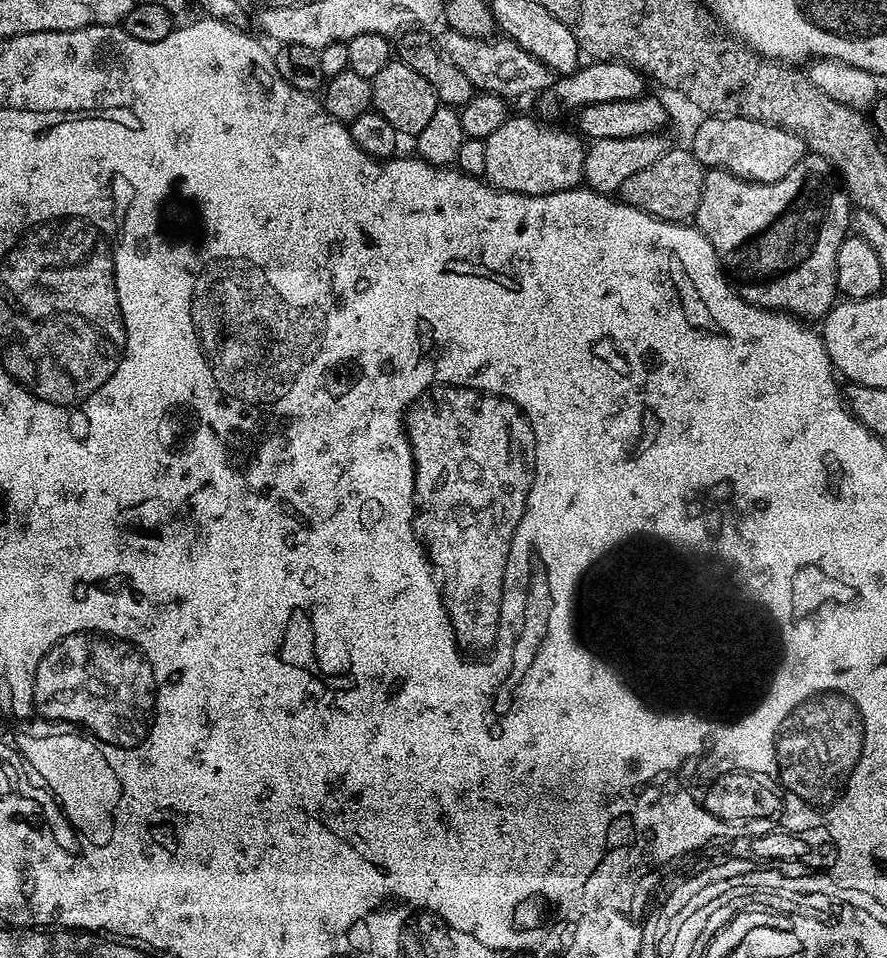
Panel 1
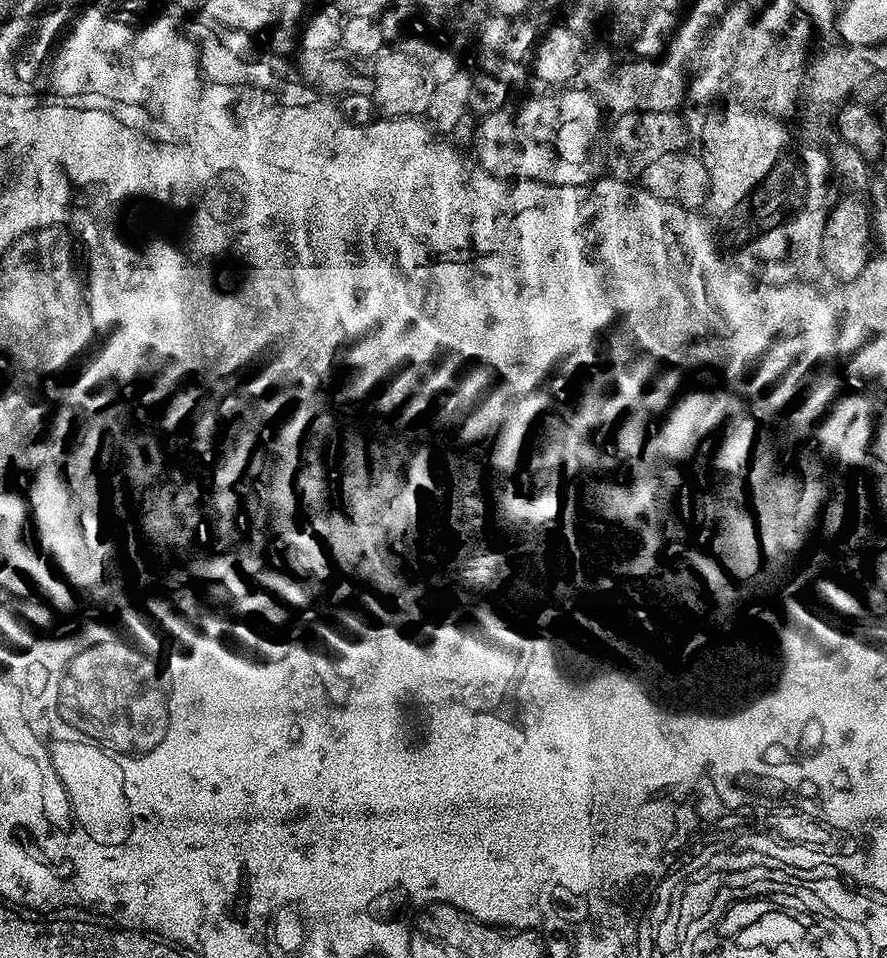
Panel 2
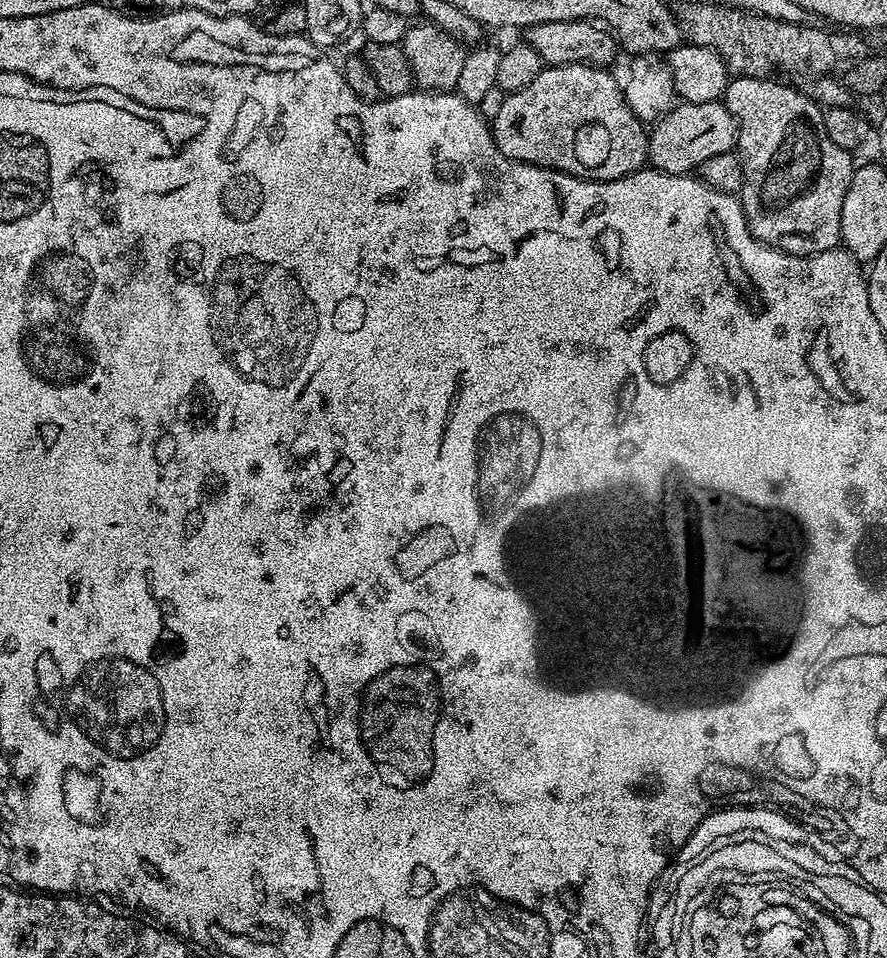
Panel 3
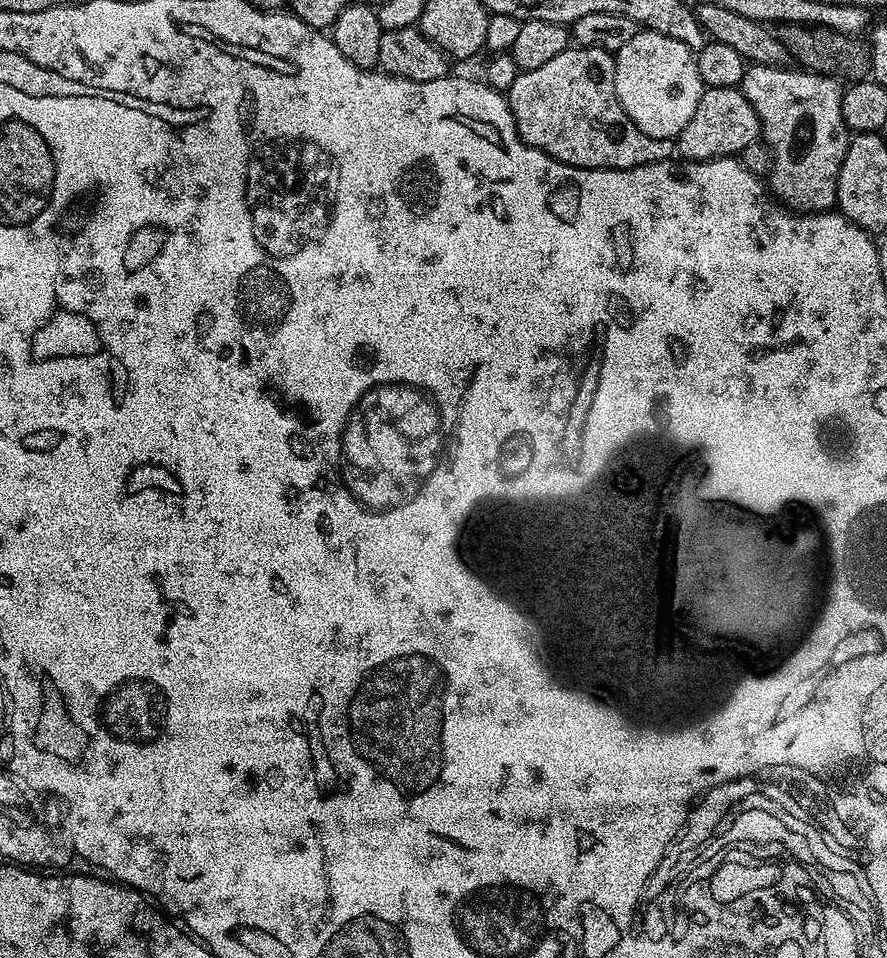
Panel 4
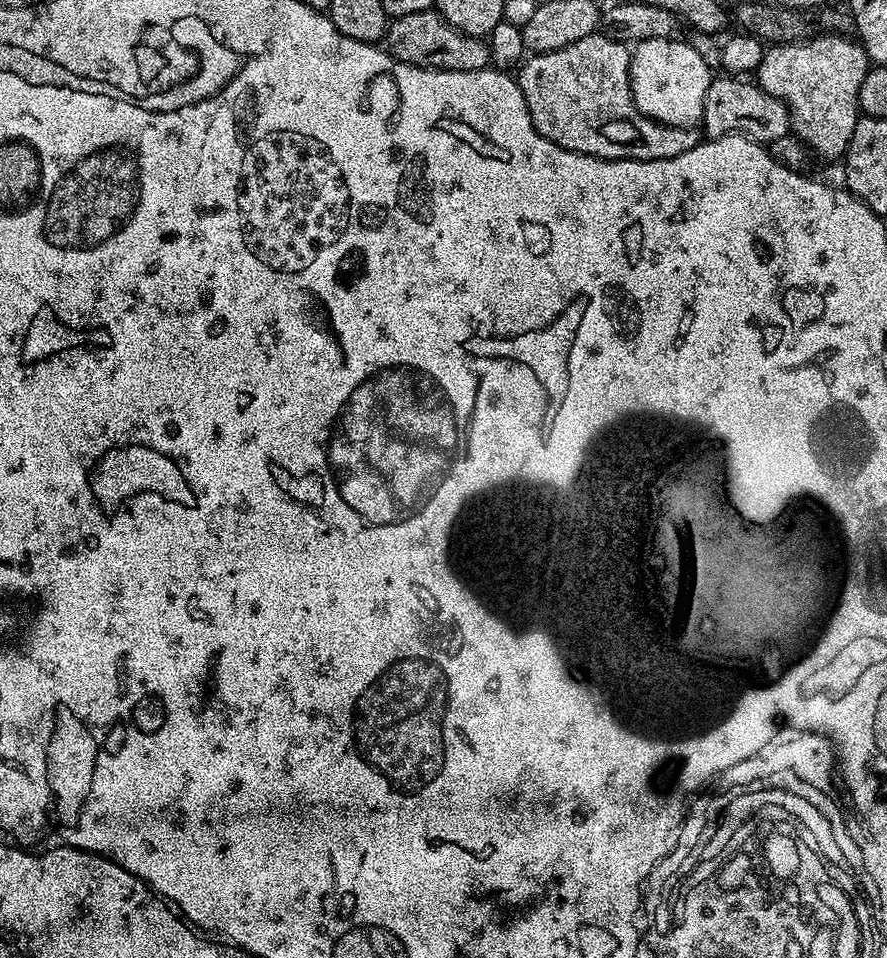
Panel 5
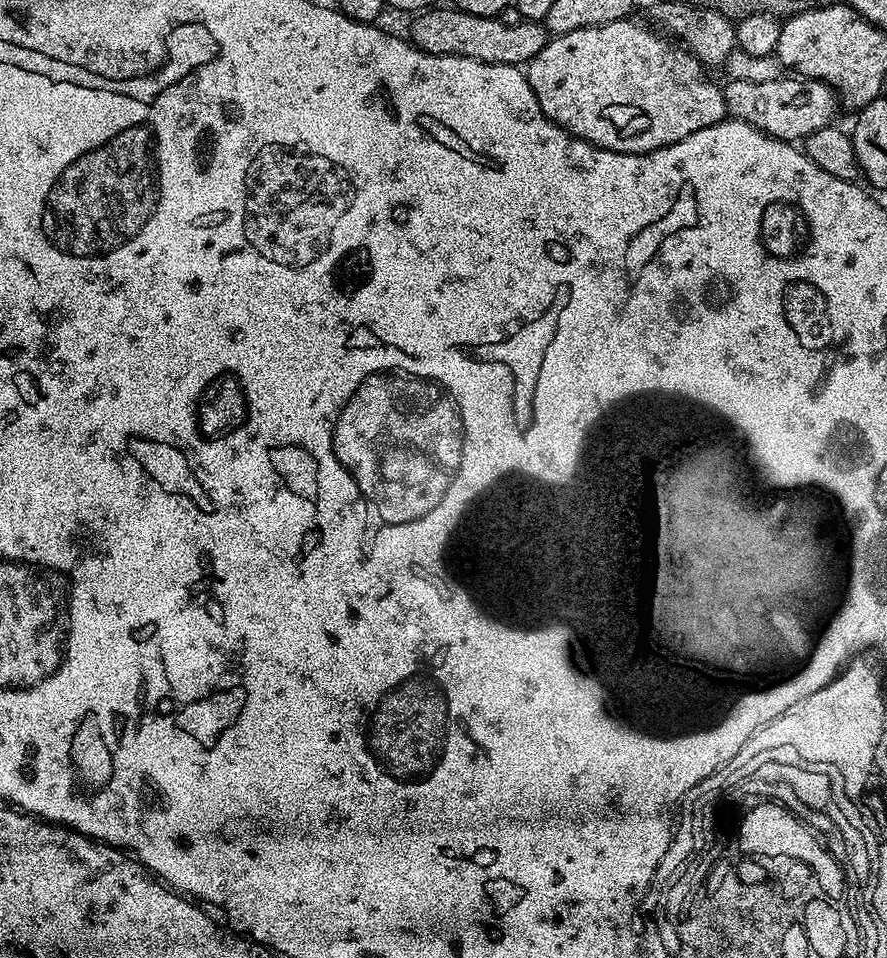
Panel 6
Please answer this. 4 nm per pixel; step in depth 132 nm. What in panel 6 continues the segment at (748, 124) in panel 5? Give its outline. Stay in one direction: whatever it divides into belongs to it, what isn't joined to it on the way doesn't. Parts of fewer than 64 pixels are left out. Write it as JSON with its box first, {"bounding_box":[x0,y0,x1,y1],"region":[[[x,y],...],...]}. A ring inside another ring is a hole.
{"bounding_box":[723,78,838,142],"region":[[[781,78],[770,82],[728,80],[723,85],[728,116],[754,126],[773,136],[778,142],[802,142],[814,130],[822,130],[833,123],[838,109],[838,97],[832,87],[820,80]]]}

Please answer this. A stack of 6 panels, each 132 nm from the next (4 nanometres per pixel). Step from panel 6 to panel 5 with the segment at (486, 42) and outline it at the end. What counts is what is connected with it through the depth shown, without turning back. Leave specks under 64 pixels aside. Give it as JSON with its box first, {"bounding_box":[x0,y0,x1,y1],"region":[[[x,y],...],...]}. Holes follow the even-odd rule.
{"bounding_box":[386,10,491,72],"region":[[[435,10],[395,17],[388,25],[386,50],[403,64],[409,64],[415,68],[434,68],[442,72],[477,72],[489,67],[491,61],[489,45],[481,37],[462,34],[454,26],[446,23]]]}

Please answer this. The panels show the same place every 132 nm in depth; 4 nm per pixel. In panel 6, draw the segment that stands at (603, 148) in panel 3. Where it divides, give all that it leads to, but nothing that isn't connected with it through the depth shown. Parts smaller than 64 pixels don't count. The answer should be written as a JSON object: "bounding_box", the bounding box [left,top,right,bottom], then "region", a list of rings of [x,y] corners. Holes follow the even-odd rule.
{"bounding_box":[528,18,728,154],"region":[[[630,18],[615,20],[552,36],[545,48],[528,61],[528,85],[534,90],[534,98],[538,98],[545,118],[587,144],[626,154],[646,154],[669,148],[674,142],[682,142],[682,138],[725,119],[728,111],[724,89],[719,83],[704,80],[705,69],[700,61],[667,35],[647,32],[633,22]]]}

